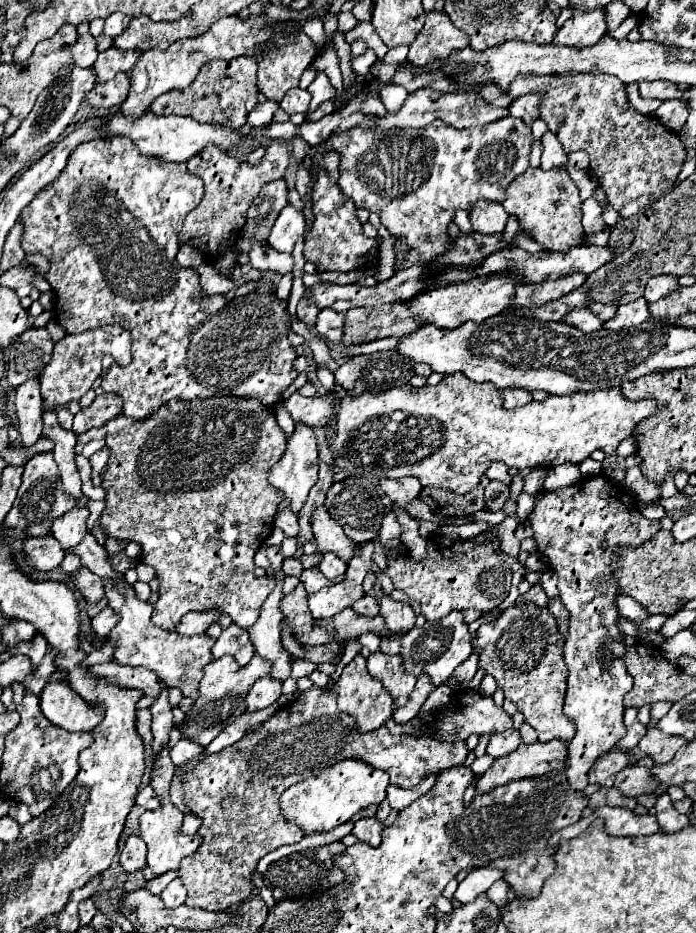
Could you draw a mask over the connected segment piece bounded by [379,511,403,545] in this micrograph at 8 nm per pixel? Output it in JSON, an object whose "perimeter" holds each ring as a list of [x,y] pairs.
{"perimeter":[[[391,511],[389,515],[385,515],[383,517],[383,523],[381,523],[381,529],[379,529],[379,541],[385,545],[385,543],[389,543],[391,539],[397,539],[399,535],[401,535],[401,525],[397,523],[397,519],[395,519],[395,513]]]}

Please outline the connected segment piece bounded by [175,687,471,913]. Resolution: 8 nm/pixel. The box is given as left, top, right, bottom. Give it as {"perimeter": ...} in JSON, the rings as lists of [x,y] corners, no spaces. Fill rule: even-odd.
{"perimeter":[[[311,687],[303,691],[295,703],[281,707],[271,719],[267,719],[255,731],[243,735],[237,743],[213,755],[201,753],[191,761],[175,767],[175,775],[179,775],[183,781],[183,803],[191,809],[191,813],[203,819],[203,825],[197,831],[201,833],[203,843],[191,857],[185,857],[179,867],[179,877],[187,887],[185,905],[199,907],[205,911],[233,913],[237,905],[249,899],[255,889],[251,883],[251,875],[255,873],[259,859],[281,845],[293,845],[303,839],[303,830],[288,822],[279,809],[279,799],[283,791],[289,789],[293,783],[309,779],[341,759],[361,759],[373,765],[375,769],[387,771],[393,785],[411,789],[419,785],[427,775],[439,775],[449,767],[461,765],[469,753],[471,749],[465,745],[465,741],[441,743],[433,737],[391,735],[385,725],[377,731],[361,733],[357,731],[355,717],[337,709],[337,693],[327,687]]]}

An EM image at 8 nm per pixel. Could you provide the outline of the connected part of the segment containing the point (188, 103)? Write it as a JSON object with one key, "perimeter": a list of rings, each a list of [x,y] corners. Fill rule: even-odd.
{"perimeter":[[[235,57],[231,61],[213,61],[213,65],[205,65],[205,71],[201,71],[189,87],[159,95],[151,103],[151,111],[157,115],[189,115],[199,123],[239,129],[245,125],[249,111],[255,109],[257,93],[257,61],[253,57]]]}

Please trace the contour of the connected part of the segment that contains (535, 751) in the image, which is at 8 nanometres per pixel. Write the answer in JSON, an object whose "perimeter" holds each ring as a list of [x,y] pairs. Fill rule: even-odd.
{"perimeter":[[[553,739],[547,743],[531,743],[531,745],[519,745],[517,751],[495,759],[493,767],[483,773],[483,777],[477,781],[479,791],[491,791],[493,787],[517,781],[517,779],[529,779],[529,777],[547,777],[553,773],[559,773],[565,769],[565,757],[567,757],[567,743]]]}

